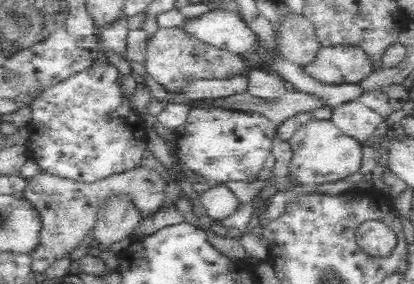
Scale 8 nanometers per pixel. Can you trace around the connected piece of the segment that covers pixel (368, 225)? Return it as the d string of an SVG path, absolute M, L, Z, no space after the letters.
M376 220L361 223L357 227L355 239L360 249L373 258L385 258L397 246L394 230Z

